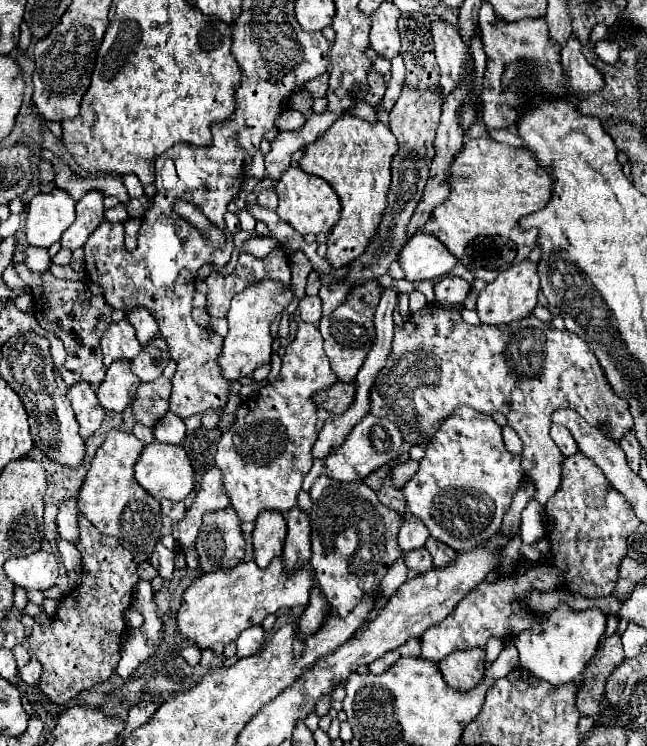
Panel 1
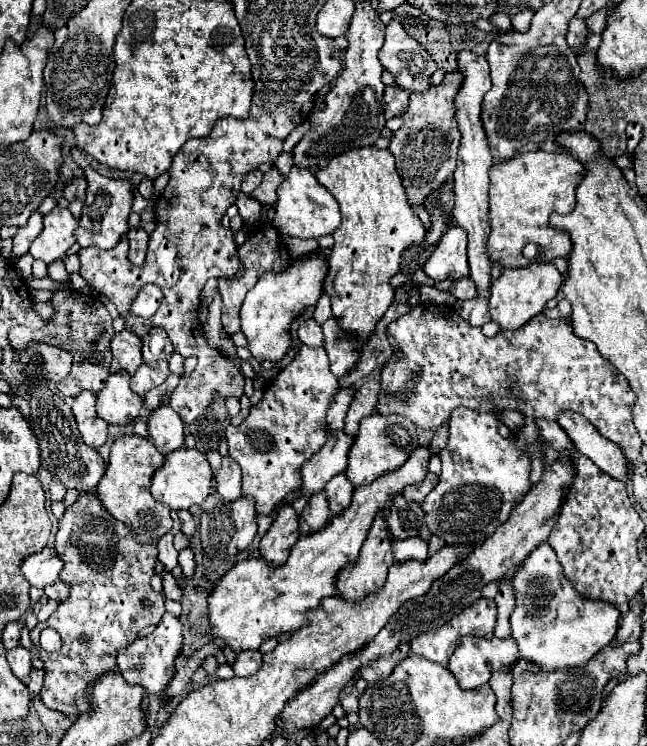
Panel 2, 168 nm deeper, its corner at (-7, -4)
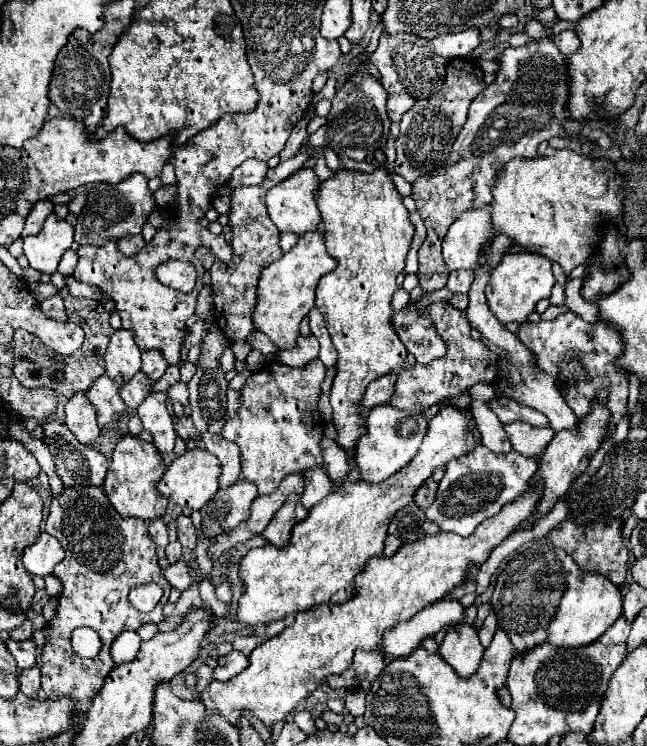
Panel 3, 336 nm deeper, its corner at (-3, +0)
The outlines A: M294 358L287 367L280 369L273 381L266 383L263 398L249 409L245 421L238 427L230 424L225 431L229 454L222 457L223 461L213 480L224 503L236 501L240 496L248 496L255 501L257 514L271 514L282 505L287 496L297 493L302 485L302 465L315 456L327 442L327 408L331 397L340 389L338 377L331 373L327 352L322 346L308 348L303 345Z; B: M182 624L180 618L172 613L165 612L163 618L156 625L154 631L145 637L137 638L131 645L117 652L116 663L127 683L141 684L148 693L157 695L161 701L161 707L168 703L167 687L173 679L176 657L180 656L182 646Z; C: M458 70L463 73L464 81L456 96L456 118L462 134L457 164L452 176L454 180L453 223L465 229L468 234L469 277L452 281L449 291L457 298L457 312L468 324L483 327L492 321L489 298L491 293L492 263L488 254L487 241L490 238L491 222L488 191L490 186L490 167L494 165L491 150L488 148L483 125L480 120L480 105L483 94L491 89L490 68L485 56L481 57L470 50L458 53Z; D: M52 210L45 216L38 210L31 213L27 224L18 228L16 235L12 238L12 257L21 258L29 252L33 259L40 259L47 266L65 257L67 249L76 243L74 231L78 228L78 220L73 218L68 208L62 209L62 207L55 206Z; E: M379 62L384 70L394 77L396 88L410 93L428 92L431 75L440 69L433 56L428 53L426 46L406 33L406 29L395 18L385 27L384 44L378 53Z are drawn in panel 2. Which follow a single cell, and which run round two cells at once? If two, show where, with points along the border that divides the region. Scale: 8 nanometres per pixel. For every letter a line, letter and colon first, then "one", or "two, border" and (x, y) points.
A: two, border (228, 455), (240, 467), (242, 495)
B: one
C: two, border (469, 276), (475, 287), (475, 294), (471, 298), (458, 301)
D: two, border (43, 215), (42, 229), (28, 246), (28, 251)
E: one

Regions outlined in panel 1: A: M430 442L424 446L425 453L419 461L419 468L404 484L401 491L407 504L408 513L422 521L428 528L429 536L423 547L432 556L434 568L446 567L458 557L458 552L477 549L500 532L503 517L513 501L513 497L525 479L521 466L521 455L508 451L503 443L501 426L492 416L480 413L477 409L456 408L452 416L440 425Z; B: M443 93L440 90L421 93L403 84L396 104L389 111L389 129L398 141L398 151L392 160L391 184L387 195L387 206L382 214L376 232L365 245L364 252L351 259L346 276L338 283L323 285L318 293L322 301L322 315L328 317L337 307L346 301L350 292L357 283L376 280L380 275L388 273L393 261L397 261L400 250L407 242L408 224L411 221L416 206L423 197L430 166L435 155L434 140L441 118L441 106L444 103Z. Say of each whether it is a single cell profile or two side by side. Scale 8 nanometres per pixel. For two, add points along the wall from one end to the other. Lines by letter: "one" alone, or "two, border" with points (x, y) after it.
A: two, border (429, 536), (437, 538), (457, 552)
B: one

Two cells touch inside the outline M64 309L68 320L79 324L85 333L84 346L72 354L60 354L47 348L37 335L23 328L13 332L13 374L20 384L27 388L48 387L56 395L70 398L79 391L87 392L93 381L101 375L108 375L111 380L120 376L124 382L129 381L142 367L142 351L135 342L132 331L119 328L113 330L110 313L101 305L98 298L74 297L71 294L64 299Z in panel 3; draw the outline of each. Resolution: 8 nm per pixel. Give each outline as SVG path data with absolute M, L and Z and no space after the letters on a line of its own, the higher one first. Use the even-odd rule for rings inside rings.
M71 294L64 299L64 309L68 320L79 324L85 333L84 346L72 354L60 354L54 349L47 348L37 335L23 328L13 332L13 374L20 384L27 388L48 387L56 395L70 398L79 391L87 392L93 381L106 374L104 355L109 344L109 338L114 330L110 324L110 313L101 305L98 298L74 297Z
M119 328L109 338L104 355L106 375L114 380L120 376L124 382L129 381L142 367L142 351L135 342L132 331Z

